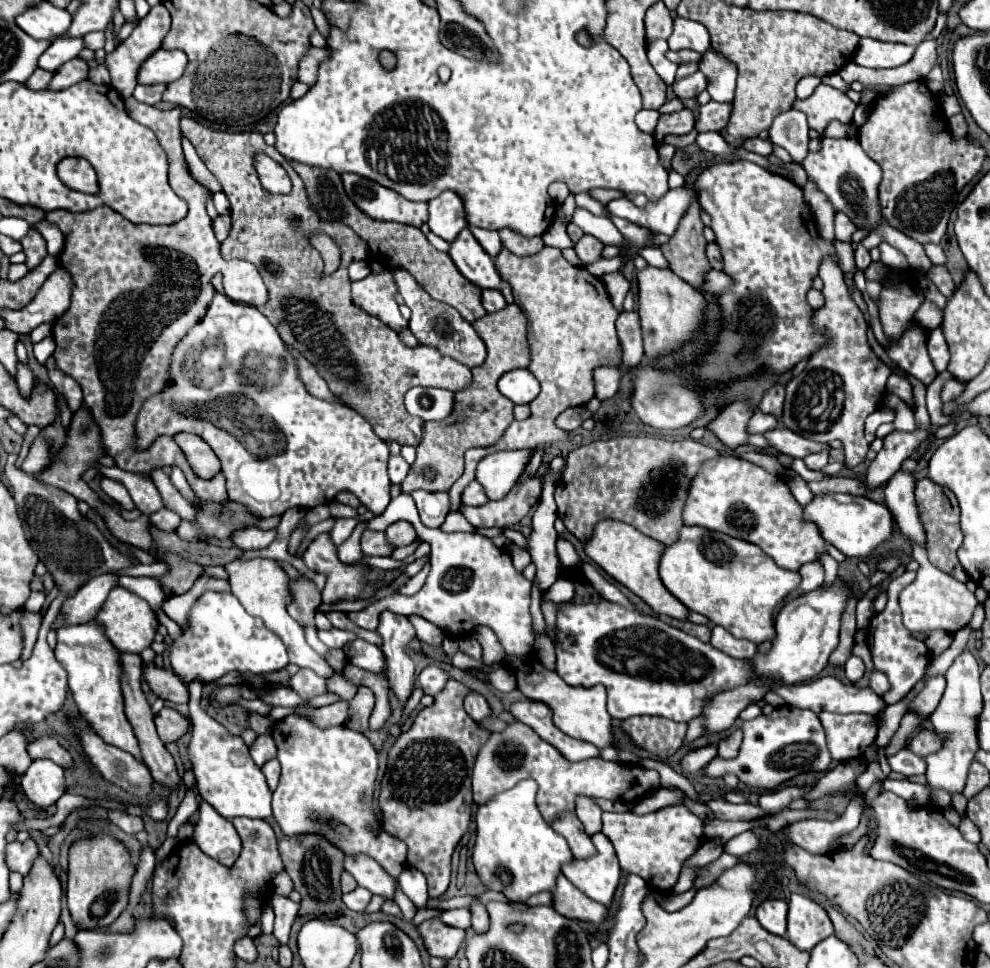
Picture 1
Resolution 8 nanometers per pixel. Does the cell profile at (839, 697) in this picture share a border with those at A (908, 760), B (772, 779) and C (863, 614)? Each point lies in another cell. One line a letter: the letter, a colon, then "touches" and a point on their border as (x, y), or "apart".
A: apart
B: touches (802, 708)
C: apart

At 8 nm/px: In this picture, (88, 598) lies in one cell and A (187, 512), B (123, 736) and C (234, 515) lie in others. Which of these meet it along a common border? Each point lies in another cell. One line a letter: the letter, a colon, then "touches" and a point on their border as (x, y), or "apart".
A: apart
B: touches (75, 624)
C: apart

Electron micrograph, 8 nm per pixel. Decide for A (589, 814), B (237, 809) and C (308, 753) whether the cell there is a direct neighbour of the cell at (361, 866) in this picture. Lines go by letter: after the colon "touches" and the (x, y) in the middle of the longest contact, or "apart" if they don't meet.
A: apart
B: apart
C: touches (367, 855)

